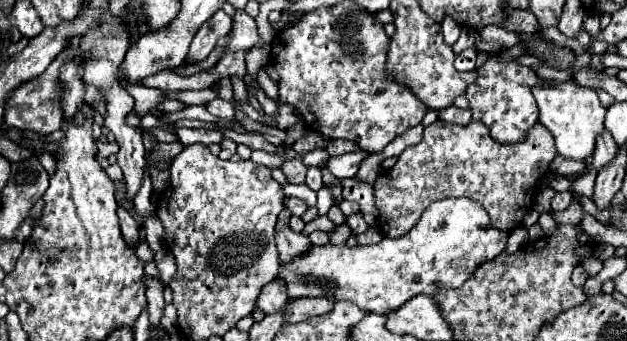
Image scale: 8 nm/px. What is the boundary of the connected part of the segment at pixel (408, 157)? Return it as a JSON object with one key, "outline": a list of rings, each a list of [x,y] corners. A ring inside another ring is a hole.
{"outline":[[[437,120],[435,124],[425,128],[423,140],[417,146],[409,146],[399,156],[397,164],[375,180],[375,206],[379,210],[379,228],[383,236],[399,238],[417,224],[423,210],[431,202],[437,202],[443,198],[469,198],[487,210],[491,222],[499,230],[509,232],[517,228],[523,222],[523,216],[533,208],[537,184],[551,172],[549,164],[557,154],[559,152],[555,150],[555,140],[543,124],[539,124],[539,130],[531,128],[523,142],[501,144],[491,138],[491,134],[487,132],[487,126],[483,126],[481,122],[469,122],[467,126],[459,126],[459,124]]]}

